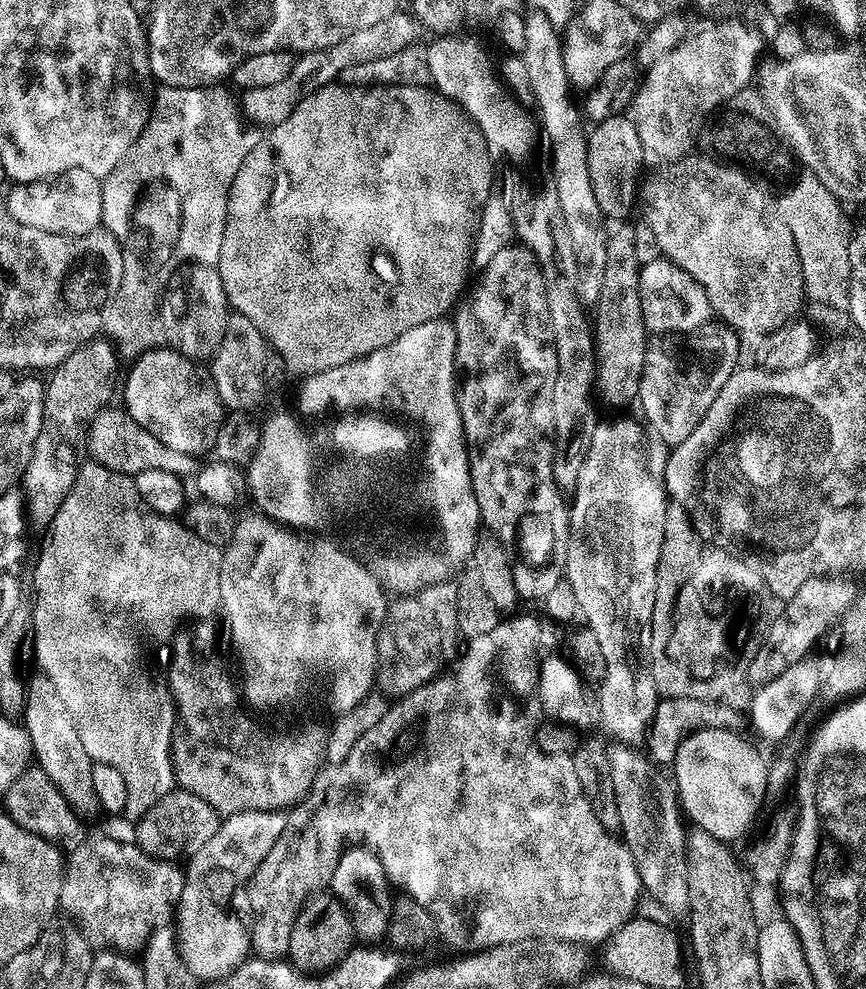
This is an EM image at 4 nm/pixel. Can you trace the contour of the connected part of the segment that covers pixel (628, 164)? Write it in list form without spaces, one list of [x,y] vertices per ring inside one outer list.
[[[621,115],[601,120],[593,128],[587,135],[587,168],[595,202],[603,217],[627,219],[636,202],[640,168],[644,162],[637,131],[631,119]]]

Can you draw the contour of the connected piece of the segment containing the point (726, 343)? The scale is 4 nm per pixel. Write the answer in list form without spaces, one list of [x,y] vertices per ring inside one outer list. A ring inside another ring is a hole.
[[[707,322],[691,332],[669,338],[656,334],[647,341],[642,362],[638,405],[644,411],[652,432],[667,446],[686,440],[702,422],[702,414],[710,410],[710,402],[718,398],[718,390],[726,386],[726,378],[736,371],[740,356],[738,333],[723,322]]]

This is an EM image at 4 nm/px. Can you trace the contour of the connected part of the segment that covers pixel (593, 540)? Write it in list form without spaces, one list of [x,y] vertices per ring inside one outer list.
[[[616,420],[613,424],[602,424],[597,429],[596,427],[591,431],[588,437],[588,447],[584,449],[584,461],[582,462],[582,470],[578,470],[578,482],[576,487],[572,489],[570,493],[570,499],[572,499],[572,504],[570,500],[570,511],[568,512],[568,530],[566,533],[566,541],[568,540],[568,545],[564,548],[564,572],[563,575],[570,582],[570,586],[574,586],[574,598],[578,598],[578,606],[580,607],[579,615],[581,617],[585,616],[586,626],[590,630],[594,630],[594,634],[598,638],[598,646],[602,646],[602,658],[606,658],[606,678],[598,686],[598,692],[600,692],[600,708],[598,704],[598,720],[600,716],[600,724],[613,736],[615,743],[617,745],[627,745],[627,746],[640,746],[645,743],[649,727],[656,713],[656,705],[658,703],[658,693],[656,691],[656,683],[652,677],[652,666],[648,658],[648,641],[652,639],[652,615],[654,614],[654,598],[656,597],[656,567],[660,561],[660,551],[662,550],[662,538],[664,537],[664,522],[666,520],[666,514],[668,513],[669,501],[666,499],[666,493],[664,490],[664,485],[659,479],[656,480],[654,477],[646,474],[641,462],[640,456],[636,453],[636,446],[640,442],[640,428],[632,420]]]

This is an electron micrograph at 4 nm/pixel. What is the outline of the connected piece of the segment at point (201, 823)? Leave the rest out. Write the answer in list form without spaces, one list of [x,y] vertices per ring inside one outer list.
[[[173,790],[161,800],[154,802],[146,814],[135,821],[136,839],[134,843],[148,856],[156,860],[179,861],[179,856],[187,857],[199,851],[218,830],[221,817],[202,798],[183,790]]]

